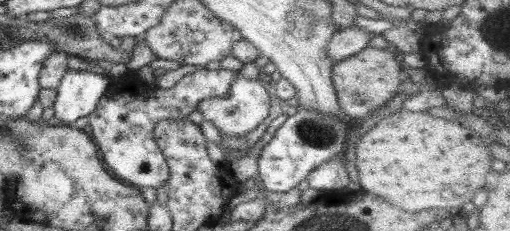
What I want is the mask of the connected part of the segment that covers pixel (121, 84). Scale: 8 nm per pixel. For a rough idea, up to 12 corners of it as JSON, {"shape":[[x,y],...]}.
{"shape":[[203,67],[167,90],[111,79],[87,130],[139,191],[170,169],[157,123],[227,96],[240,71]]}

